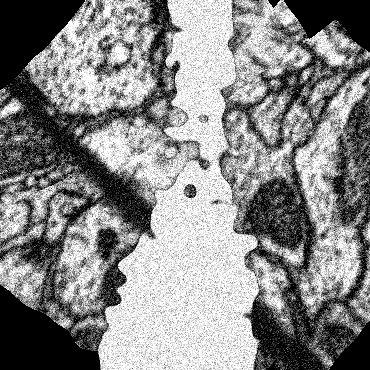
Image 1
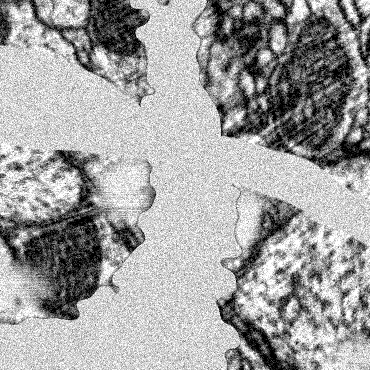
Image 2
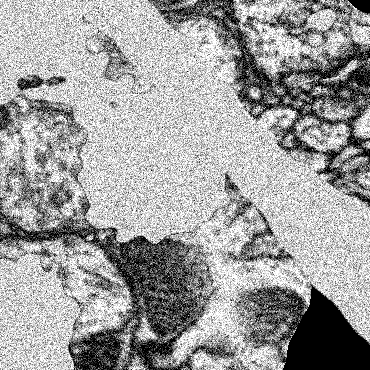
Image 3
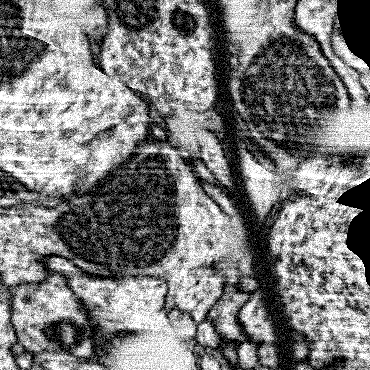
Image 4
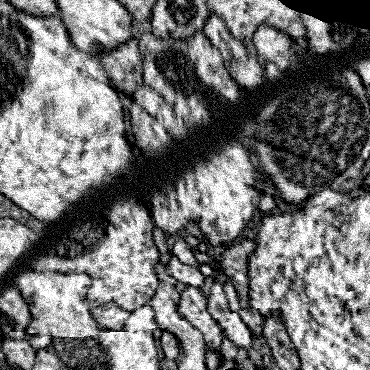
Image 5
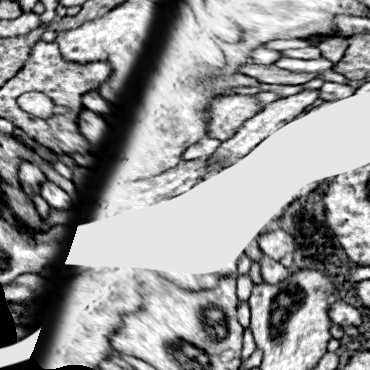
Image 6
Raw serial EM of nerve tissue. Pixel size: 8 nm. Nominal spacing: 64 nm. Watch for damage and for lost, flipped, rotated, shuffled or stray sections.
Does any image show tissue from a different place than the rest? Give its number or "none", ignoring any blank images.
6

